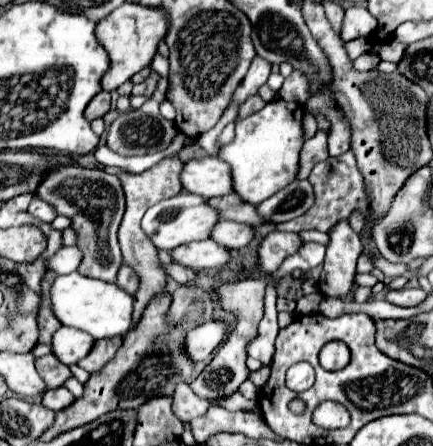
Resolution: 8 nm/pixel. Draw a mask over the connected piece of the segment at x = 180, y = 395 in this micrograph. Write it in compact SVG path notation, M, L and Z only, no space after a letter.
M177 383L177 389L173 391L173 413L189 423L191 419L203 415L207 411L209 403L201 397L197 397L187 383Z

